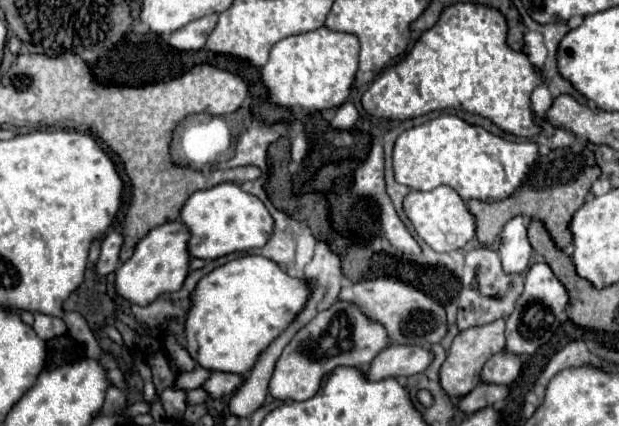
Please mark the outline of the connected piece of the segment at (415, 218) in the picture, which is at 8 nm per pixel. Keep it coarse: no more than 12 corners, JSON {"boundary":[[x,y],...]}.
{"boundary":[[450,186],[412,190],[402,202],[436,252],[464,248],[474,216]]}

